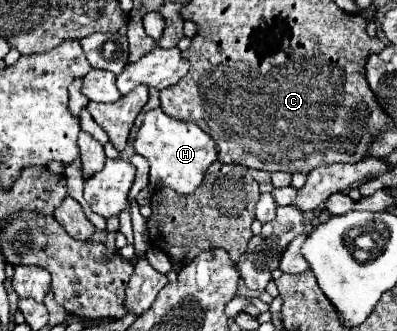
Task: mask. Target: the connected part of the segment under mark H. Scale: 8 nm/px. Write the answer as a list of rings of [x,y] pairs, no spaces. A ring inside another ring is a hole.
[[[160,108],[146,112],[142,126],[134,140],[134,152],[144,156],[150,164],[150,186],[168,186],[180,194],[190,194],[202,184],[206,168],[216,162],[214,140],[196,124],[174,120],[160,112]]]

